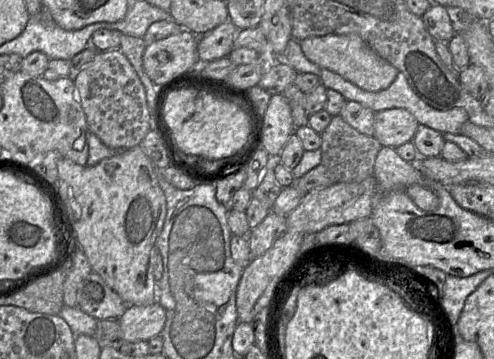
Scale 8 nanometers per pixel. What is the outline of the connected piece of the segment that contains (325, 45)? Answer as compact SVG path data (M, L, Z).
M328 34L325 36L309 37L299 41L299 44L309 61L321 69L325 68L337 73L368 92L377 92L388 88L399 72L388 61L375 53L357 34Z

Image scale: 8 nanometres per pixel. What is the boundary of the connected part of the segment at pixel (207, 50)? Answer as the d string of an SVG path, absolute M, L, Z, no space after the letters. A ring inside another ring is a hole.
M227 20L208 33L198 36L198 58L200 63L208 63L227 57L233 49L238 29Z

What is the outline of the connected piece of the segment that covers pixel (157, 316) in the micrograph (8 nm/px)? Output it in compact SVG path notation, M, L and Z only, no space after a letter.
M157 301L142 306L128 305L118 320L122 341L149 341L160 335L163 330L166 322L166 311Z

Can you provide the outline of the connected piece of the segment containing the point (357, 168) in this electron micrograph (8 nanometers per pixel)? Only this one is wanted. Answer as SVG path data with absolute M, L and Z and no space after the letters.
M339 115L332 116L321 136L321 164L337 177L338 182L361 182L374 173L376 156L382 145L373 136L358 132Z

